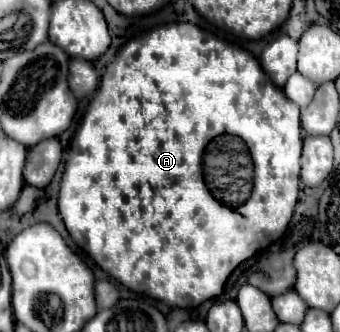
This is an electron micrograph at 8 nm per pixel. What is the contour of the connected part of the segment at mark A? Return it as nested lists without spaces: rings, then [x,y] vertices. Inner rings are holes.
[[[188,22],[156,28],[124,44],[82,118],[62,176],[58,210],[72,240],[120,284],[174,308],[194,308],[216,298],[240,262],[286,232],[298,202],[300,108],[280,88],[264,82],[260,62],[244,52],[248,50],[228,46],[224,40],[206,40],[206,34]]]

